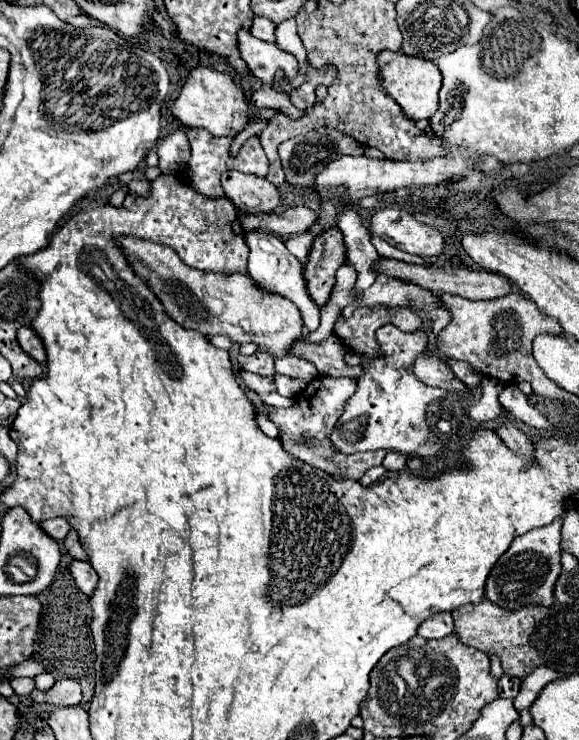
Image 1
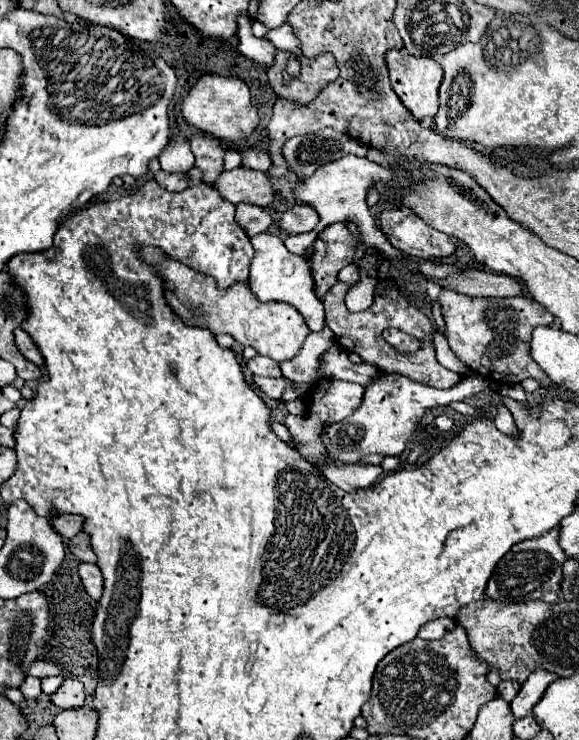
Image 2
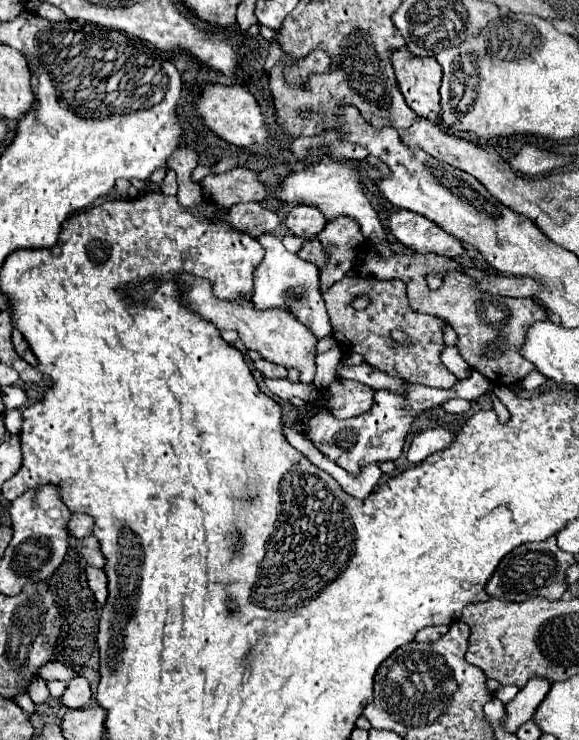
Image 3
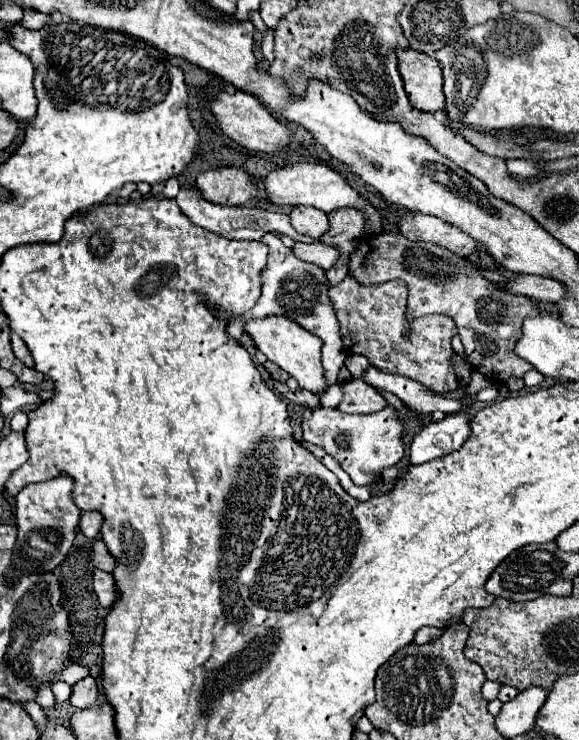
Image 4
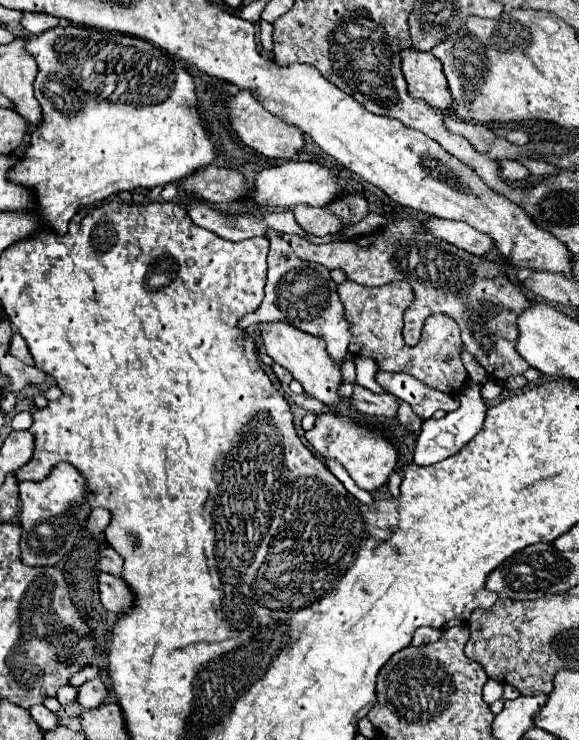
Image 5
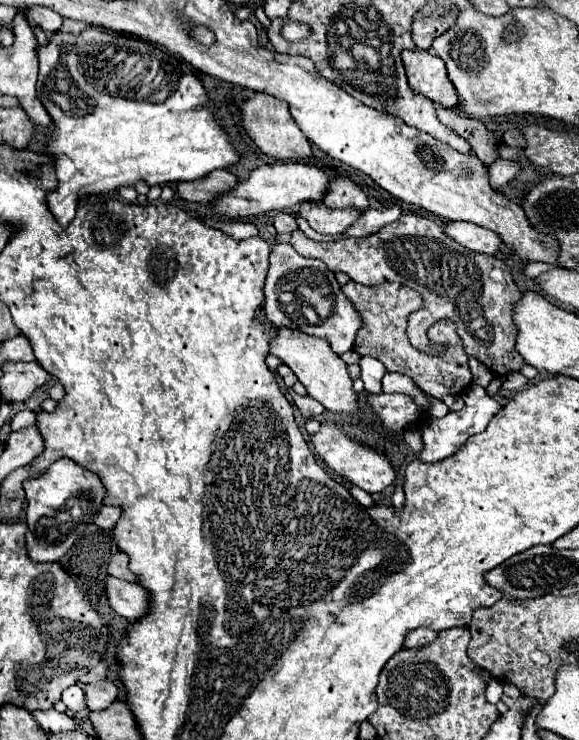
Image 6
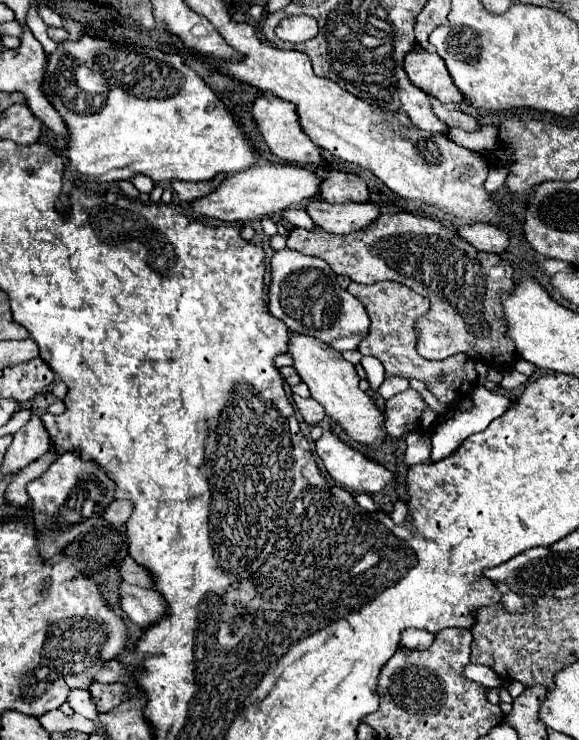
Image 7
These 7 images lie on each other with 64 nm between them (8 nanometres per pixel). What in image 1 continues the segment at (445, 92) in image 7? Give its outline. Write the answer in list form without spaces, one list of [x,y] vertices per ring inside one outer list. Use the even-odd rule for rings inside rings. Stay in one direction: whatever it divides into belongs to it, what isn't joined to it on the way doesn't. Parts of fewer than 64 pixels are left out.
[[[384,50],[378,56],[378,66],[384,80],[384,90],[402,106],[404,114],[410,120],[422,120],[430,118],[438,110],[438,90],[442,82],[442,74],[438,72],[438,66],[434,62],[428,62],[424,58],[412,58],[404,52],[390,52]]]

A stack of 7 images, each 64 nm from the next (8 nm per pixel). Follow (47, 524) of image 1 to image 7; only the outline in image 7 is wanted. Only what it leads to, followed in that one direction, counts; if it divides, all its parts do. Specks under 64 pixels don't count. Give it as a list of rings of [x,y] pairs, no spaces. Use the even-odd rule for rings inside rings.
[[[114,500],[108,508],[106,508],[106,514],[104,518],[110,522],[110,524],[122,524],[130,518],[130,512],[134,510],[134,504],[130,504],[128,500]]]

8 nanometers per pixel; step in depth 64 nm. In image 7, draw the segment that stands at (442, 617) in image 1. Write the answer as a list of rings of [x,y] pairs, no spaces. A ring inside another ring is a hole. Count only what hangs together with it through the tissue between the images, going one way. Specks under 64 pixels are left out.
[[[406,628],[402,630],[402,638],[400,638],[400,644],[404,648],[410,648],[410,650],[424,650],[426,646],[430,646],[434,640],[434,634],[426,632],[426,630],[414,630],[414,628]]]

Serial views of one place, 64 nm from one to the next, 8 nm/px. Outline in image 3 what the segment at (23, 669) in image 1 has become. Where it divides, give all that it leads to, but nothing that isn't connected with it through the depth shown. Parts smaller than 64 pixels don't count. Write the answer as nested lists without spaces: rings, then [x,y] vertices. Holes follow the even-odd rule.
[[[50,662],[44,668],[40,668],[38,676],[44,678],[44,680],[64,680],[64,682],[68,682],[70,678],[78,676],[78,672],[72,670],[72,666],[64,666],[62,662]]]

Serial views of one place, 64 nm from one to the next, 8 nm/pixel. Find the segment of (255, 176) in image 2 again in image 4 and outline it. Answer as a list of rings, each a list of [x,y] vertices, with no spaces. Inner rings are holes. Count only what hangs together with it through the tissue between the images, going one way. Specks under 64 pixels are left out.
[[[234,166],[204,170],[196,176],[194,184],[200,194],[214,204],[240,206],[256,196],[256,186],[250,182],[250,176]]]

